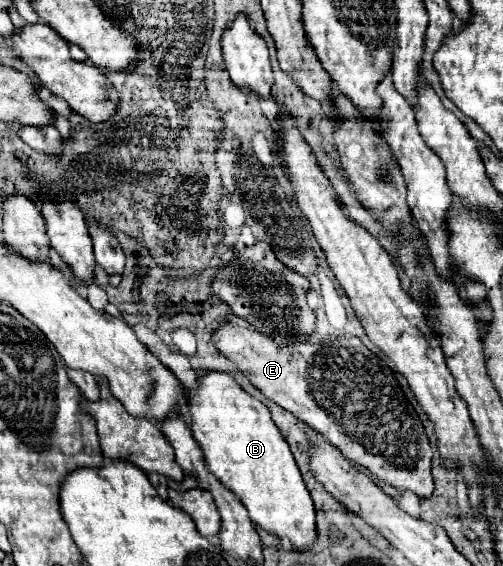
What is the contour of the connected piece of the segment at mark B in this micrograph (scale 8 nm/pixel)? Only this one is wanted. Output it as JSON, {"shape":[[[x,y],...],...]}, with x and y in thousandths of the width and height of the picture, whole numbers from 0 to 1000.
{"shape":[[[429,654],[406,657],[390,671],[390,678],[394,678],[390,689],[370,689],[374,693],[374,731],[382,739],[386,774],[394,777],[406,799],[417,834],[425,834],[429,845],[477,880],[477,887],[497,905],[497,919],[505,922],[505,929],[517,929],[553,951],[573,951],[581,968],[616,968],[628,958],[624,890],[596,841],[596,830],[584,816],[584,806],[565,770],[557,767],[553,753],[545,749],[533,721],[505,700],[489,696],[477,686],[477,678],[449,657],[429,657]]]}

